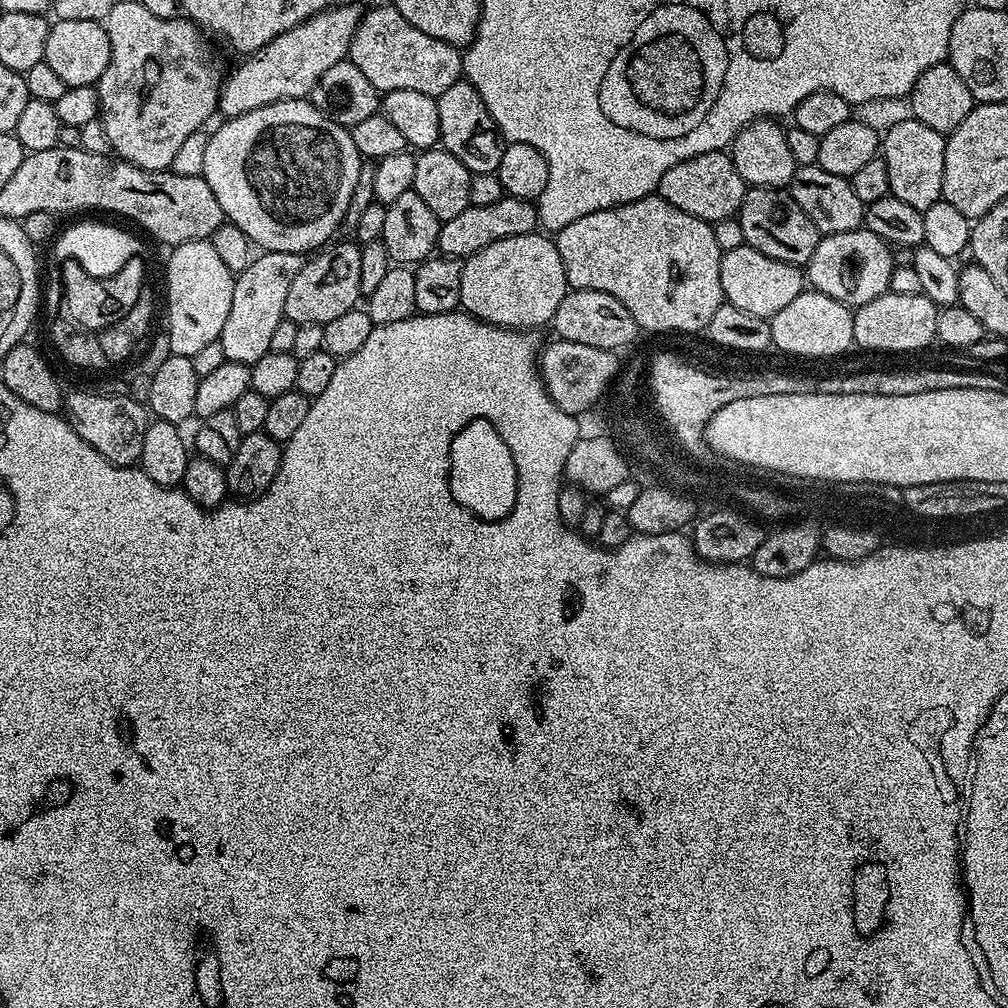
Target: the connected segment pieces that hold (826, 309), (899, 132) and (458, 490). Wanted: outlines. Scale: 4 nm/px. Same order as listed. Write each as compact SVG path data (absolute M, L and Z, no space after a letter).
M806 290L802 294L798 294L798 298L794 298L794 302L790 302L790 306L786 306L786 310L778 310L778 314L774 314L770 318L772 326L772 343L778 349L789 352L792 356L836 356L839 352L844 352L849 347L853 347L852 339L852 317L853 309L847 304L838 302L834 298L830 298L826 294L815 290Z
M914 118L892 124L882 136L882 155L886 170L890 170L890 193L902 198L914 210L924 212L944 195L942 178L946 162L946 136L938 130L930 130Z
M485 419L465 426L451 443L448 482L456 502L480 520L496 521L508 516L517 500L517 468L513 447Z

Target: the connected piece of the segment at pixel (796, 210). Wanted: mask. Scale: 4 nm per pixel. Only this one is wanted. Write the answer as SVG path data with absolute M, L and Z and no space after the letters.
M749 187L742 198L738 219L745 244L770 258L778 258L778 262L807 265L822 235L814 222L806 218L806 210L794 202L791 191L783 188Z

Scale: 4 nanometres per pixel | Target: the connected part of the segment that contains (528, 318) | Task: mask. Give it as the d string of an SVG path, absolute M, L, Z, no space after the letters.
M534 231L530 234L518 234L514 238L502 238L498 242L490 242L490 246L467 257L463 261L460 308L477 320L483 320L485 324L497 324L503 328L536 330L539 329L539 324L547 325L552 321L558 305L570 289L566 270L562 266L562 254L558 254L555 239L551 235L540 235L539 231Z

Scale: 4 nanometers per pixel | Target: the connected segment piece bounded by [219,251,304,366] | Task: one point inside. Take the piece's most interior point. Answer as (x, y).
(259, 294)

